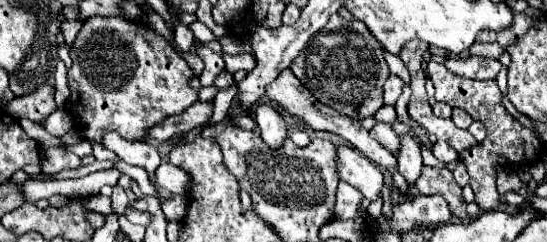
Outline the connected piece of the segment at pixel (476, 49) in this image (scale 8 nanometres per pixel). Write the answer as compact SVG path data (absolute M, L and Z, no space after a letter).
M475 43L475 45L471 45L469 53L471 55L483 55L483 57L497 59L497 57L501 57L503 47L499 43Z

